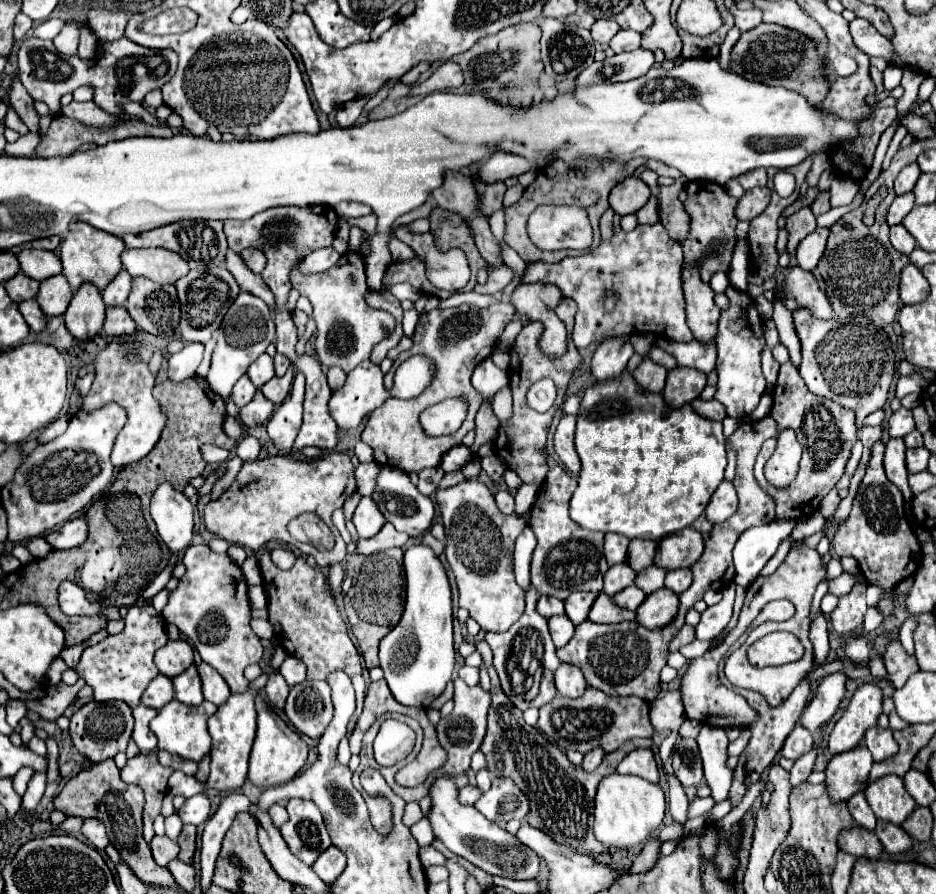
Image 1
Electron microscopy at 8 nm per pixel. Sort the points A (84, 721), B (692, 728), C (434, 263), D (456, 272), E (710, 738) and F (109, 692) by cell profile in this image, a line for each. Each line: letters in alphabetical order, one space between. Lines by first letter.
A
B
C D
E
F

